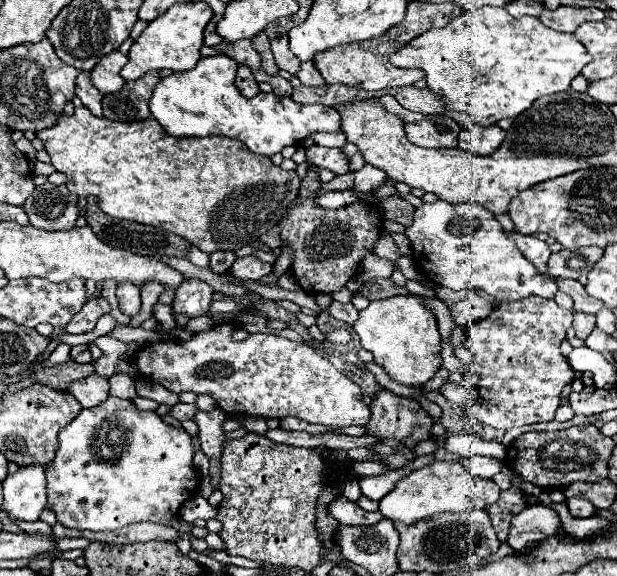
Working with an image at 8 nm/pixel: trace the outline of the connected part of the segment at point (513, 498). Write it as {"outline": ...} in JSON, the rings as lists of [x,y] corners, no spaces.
{"outline":[[[514,486],[506,492],[500,492],[498,502],[488,508],[494,530],[496,530],[500,542],[506,542],[508,532],[510,532],[510,522],[512,522],[514,514],[518,514],[522,508],[526,508],[524,494],[522,494],[522,490],[514,488]]]}

